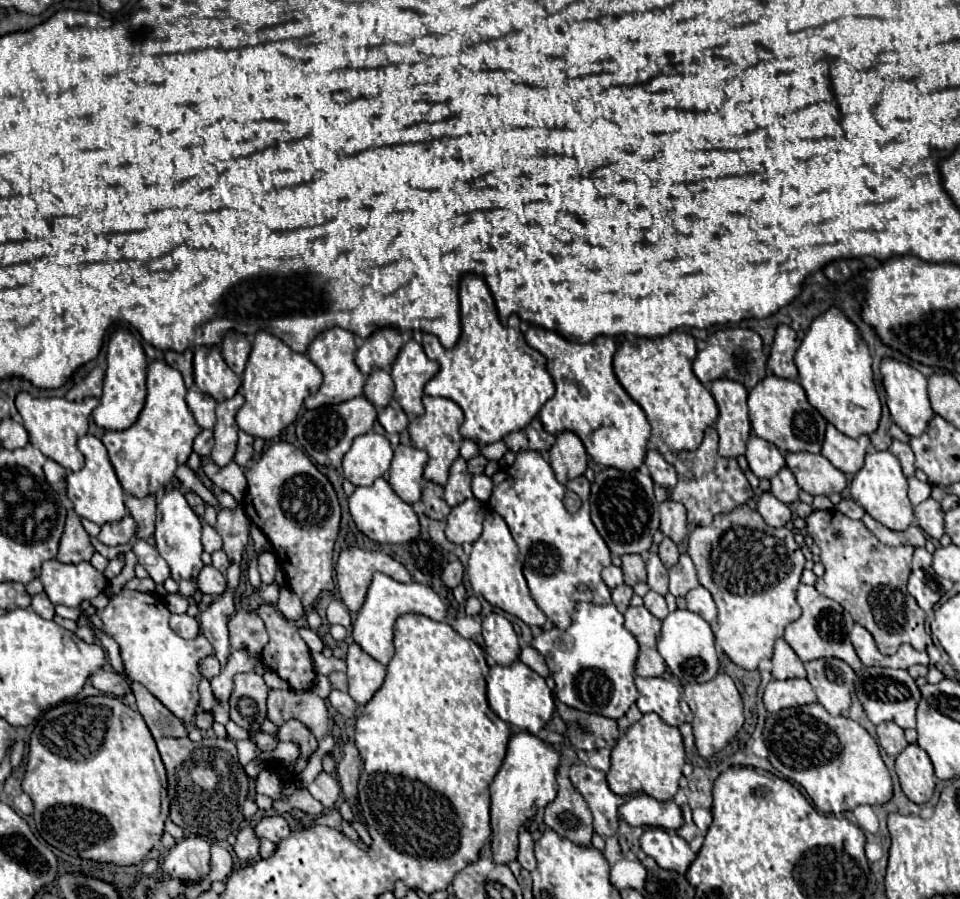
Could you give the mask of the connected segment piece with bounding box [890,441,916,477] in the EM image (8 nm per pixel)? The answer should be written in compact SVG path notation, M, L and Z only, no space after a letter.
M892 441L890 445L890 453L894 453L902 465L902 471L906 477L912 477L916 467L914 467L914 453L912 449L908 447L908 443L902 443L902 441Z

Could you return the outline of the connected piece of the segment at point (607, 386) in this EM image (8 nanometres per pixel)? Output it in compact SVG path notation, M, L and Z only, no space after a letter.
M532 325L526 331L526 343L546 357L546 369L554 379L556 393L540 411L544 429L552 435L574 431L588 455L606 467L634 471L644 463L646 443L650 437L650 423L642 407L618 383L612 359L616 345L610 337L596 337L590 343L570 343L554 331Z

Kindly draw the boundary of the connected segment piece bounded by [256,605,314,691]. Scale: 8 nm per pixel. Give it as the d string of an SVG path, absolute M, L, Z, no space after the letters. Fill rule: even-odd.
M260 605L256 613L266 623L266 629L268 629L268 635L270 635L270 641L262 651L262 659L264 659L266 667L274 669L282 679L286 679L294 691L308 689L308 685L314 683L314 669L312 669L308 645L300 639L298 627L292 621L288 621L280 611L276 611L272 605Z

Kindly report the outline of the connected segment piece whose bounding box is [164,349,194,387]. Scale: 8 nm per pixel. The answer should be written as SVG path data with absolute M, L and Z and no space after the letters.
M186 349L182 353L176 353L176 351L166 351L164 353L164 361L172 367L176 367L182 377L184 377L184 383L186 387L192 387L194 385L194 377L192 377L192 349Z

